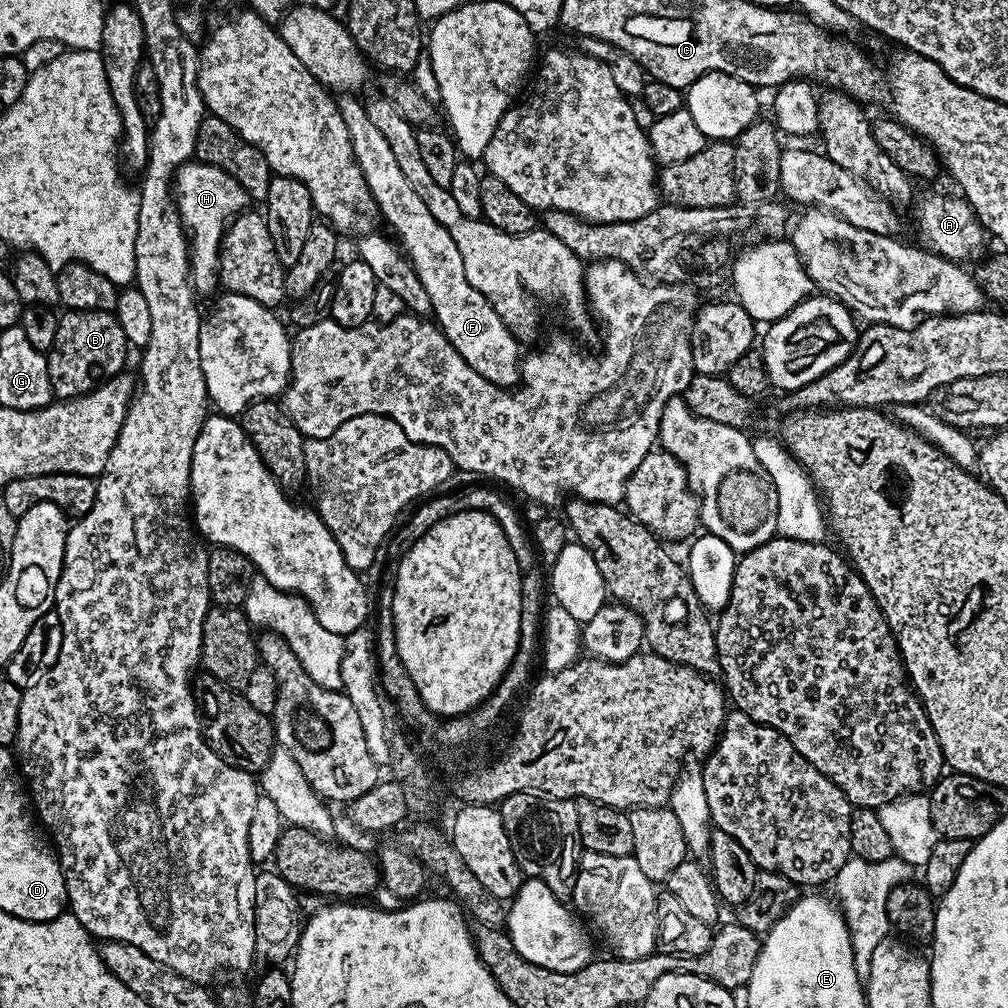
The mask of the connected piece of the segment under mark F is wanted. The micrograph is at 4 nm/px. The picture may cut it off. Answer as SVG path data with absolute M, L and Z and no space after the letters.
M344 94L338 100L340 113L350 134L354 158L366 178L373 205L378 212L380 208L385 222L392 227L391 235L406 253L412 269L426 288L435 323L450 346L454 346L454 350L458 350L458 354L462 354L465 362L478 370L486 382L497 384L499 388L515 389L522 380L522 351L516 345L519 344L517 337L504 325L502 318L498 318L488 299L478 294L470 282L466 282L462 254L458 254L458 246L454 238L450 238L450 230L446 230L446 226L442 226L442 222L438 222L430 210L426 210L426 202L418 198L414 186L410 186L402 175L402 169L394 159L386 138L382 138L374 122L370 122L367 107L356 99L355 95Z

